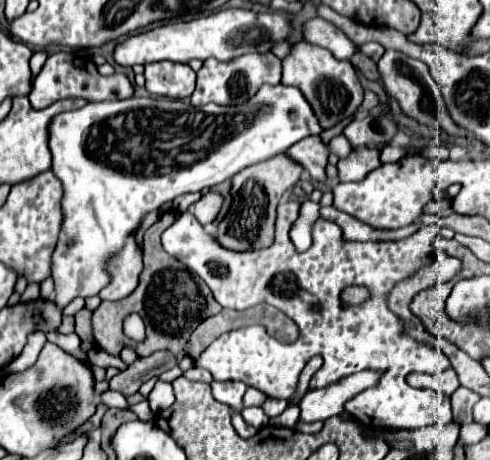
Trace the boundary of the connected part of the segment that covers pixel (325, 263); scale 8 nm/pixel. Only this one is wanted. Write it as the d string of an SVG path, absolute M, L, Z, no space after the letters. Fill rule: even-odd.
M288 201L278 207L276 239L274 245L264 251L236 253L220 247L192 213L182 213L162 233L164 251L198 273L210 285L214 299L222 307L244 311L258 303L270 303L300 327L300 339L294 345L270 339L264 327L224 333L200 355L196 365L208 369L216 381L242 381L248 387L260 389L266 397L290 401L298 391L298 377L304 365L310 357L322 355L324 365L312 377L310 391L322 389L364 369L380 371L380 381L374 387L358 393L344 405L350 415L368 417L356 419L360 425L386 431L450 425L450 397L442 397L432 389L414 389L406 383L406 377L412 371L440 373L448 369L448 357L436 351L436 347L428 347L428 343L414 341L406 335L400 317L388 309L392 289L434 263L434 239L438 237L440 227L426 225L414 235L390 243L348 243L342 239L342 229L334 221L320 219L312 231L312 247L300 253L288 237L288 231L298 217L298 207L298 201ZM348 285L368 287L372 293L370 301L344 309L340 293ZM316 305L320 305L320 311L314 309Z

